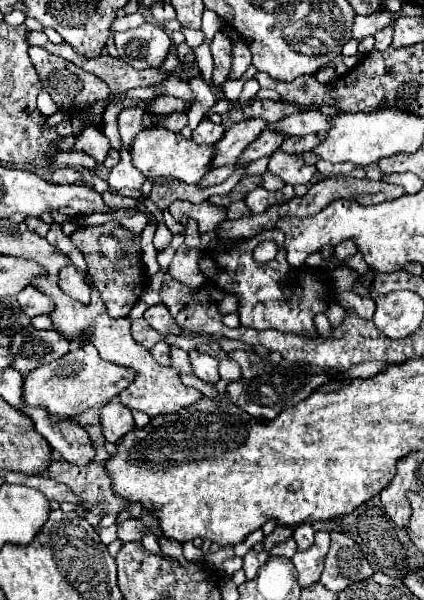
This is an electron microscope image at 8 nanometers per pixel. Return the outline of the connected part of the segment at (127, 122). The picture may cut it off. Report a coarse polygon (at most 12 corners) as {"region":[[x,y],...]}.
{"region":[[141,102],[137,108],[119,114],[119,134],[127,150],[141,126],[145,112]]}

